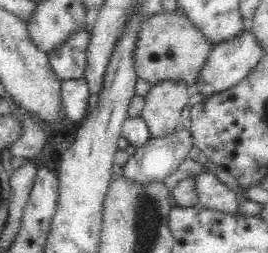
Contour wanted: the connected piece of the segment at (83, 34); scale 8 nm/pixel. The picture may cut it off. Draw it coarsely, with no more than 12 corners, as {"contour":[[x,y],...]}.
{"contour":[[89,28],[75,30],[46,52],[63,80],[83,79]]}

